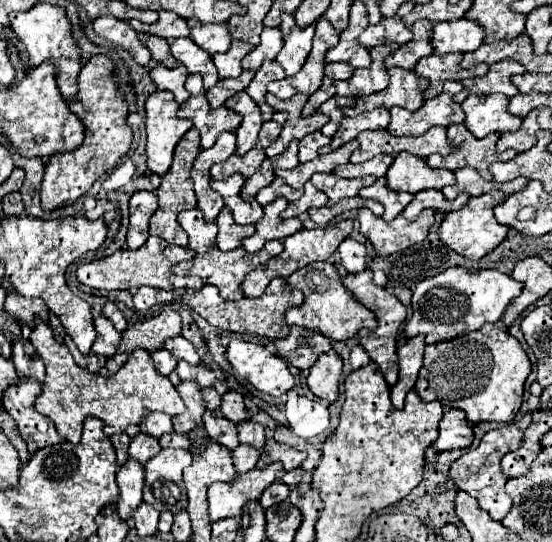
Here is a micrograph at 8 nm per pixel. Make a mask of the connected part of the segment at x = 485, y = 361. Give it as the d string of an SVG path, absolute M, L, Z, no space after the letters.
M483 324L483 328L465 336L429 344L415 392L425 402L439 400L445 408L463 410L473 424L511 422L521 408L523 384L529 374L531 362L521 344L501 326Z

